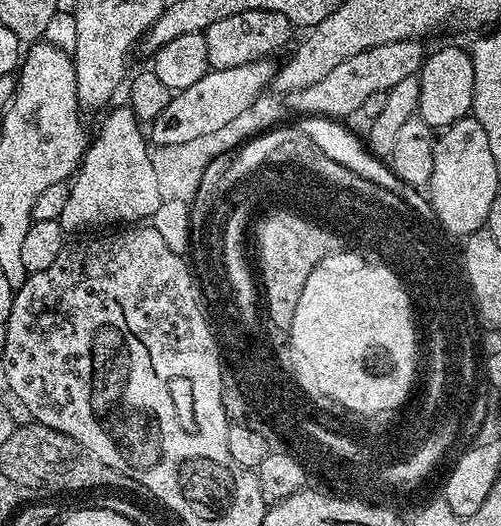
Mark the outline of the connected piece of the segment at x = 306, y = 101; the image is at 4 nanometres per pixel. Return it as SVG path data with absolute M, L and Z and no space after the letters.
M415 39L360 51L360 55L352 55L352 59L344 59L344 63L332 67L332 71L328 71L324 79L290 94L288 104L298 112L298 115L350 119L346 117L352 116L353 113L357 114L364 99L368 99L368 95L376 95L376 91L389 93L396 87L396 83L415 76L421 70L424 60L422 45L421 40Z

